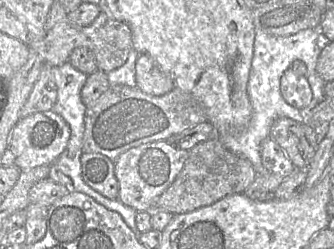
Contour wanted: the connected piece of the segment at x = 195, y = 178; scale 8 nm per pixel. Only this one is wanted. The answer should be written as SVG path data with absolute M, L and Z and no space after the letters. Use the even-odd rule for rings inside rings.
M214 137L197 144L189 151L183 169L158 198L156 210L165 210L173 215L191 212L209 206L227 195L243 193L256 177L248 159L233 153Z

